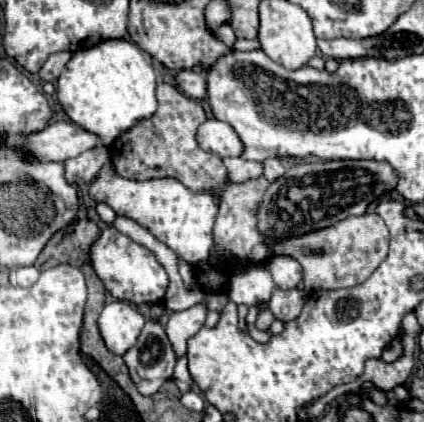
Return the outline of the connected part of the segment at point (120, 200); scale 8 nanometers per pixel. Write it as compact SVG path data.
M108 161L98 177L90 185L90 197L96 203L106 203L118 215L136 221L138 225L146 227L158 241L168 245L178 257L188 261L200 271L210 271L208 257L214 245L212 227L218 215L220 195L218 191L190 191L174 177L160 177L160 179L146 179L134 181L120 177L114 171L114 165Z

